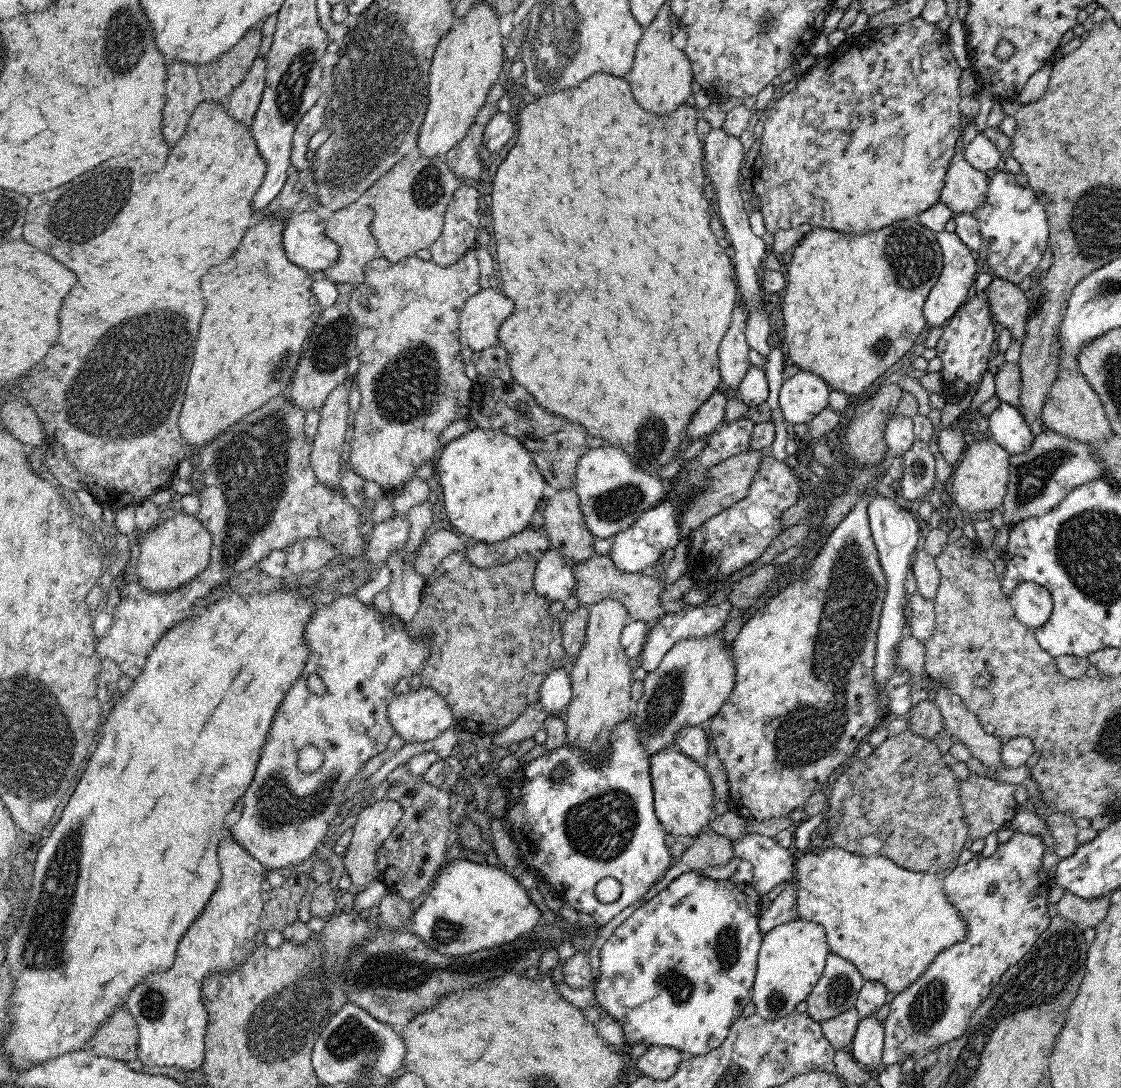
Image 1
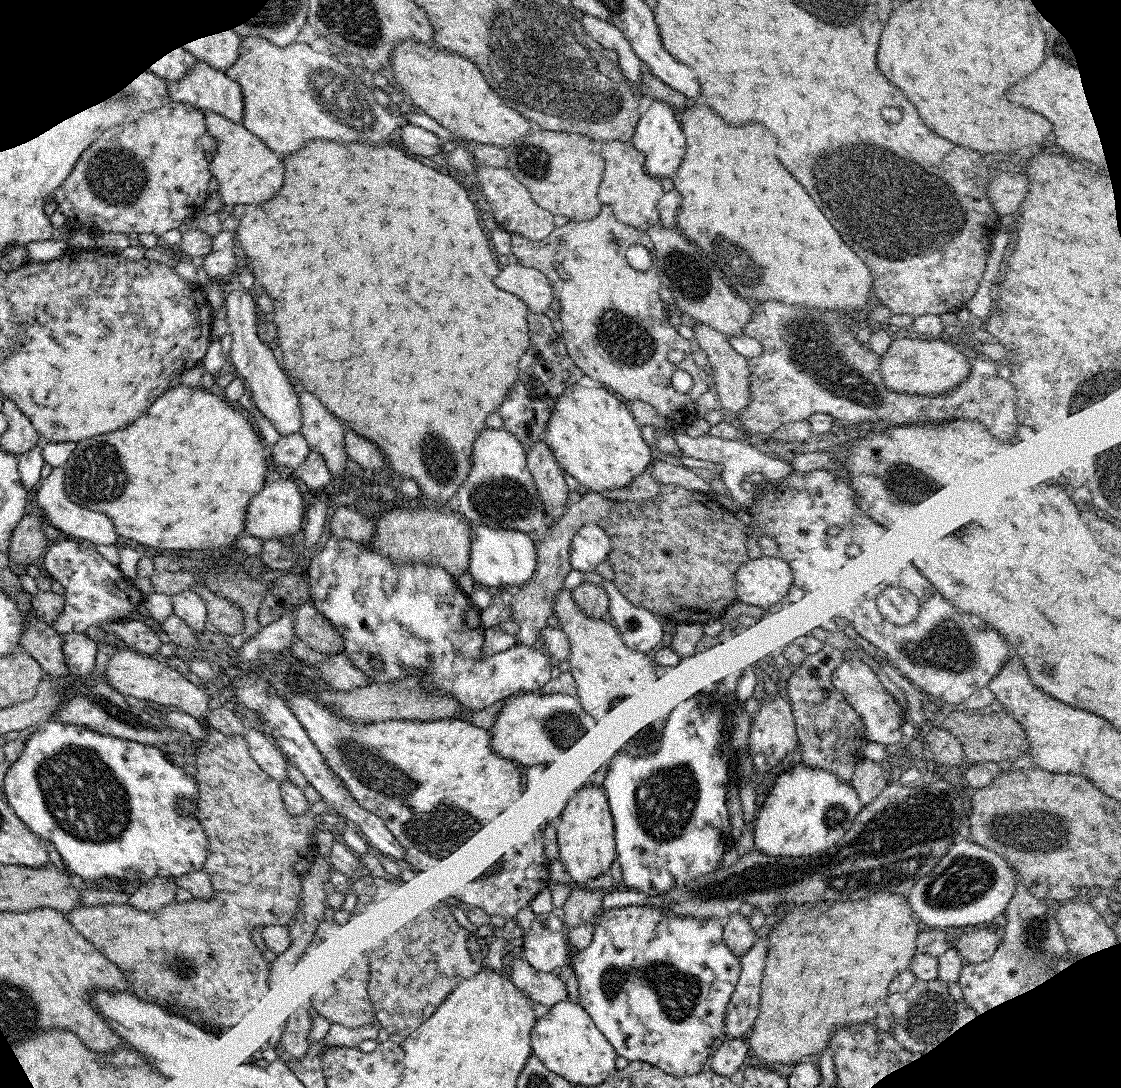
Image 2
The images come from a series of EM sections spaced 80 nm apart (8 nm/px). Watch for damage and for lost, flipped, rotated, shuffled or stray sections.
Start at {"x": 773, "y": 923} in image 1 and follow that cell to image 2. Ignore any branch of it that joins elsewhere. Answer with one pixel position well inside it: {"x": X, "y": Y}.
{"x": 548, "y": 989}

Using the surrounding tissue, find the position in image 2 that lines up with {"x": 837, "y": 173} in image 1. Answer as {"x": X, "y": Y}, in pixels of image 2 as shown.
{"x": 125, "y": 357}

